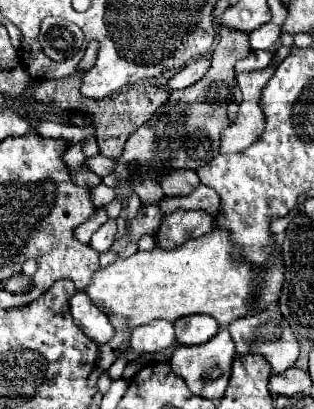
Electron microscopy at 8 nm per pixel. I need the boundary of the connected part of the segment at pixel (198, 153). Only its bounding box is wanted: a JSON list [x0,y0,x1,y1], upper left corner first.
[120,27,250,171]

